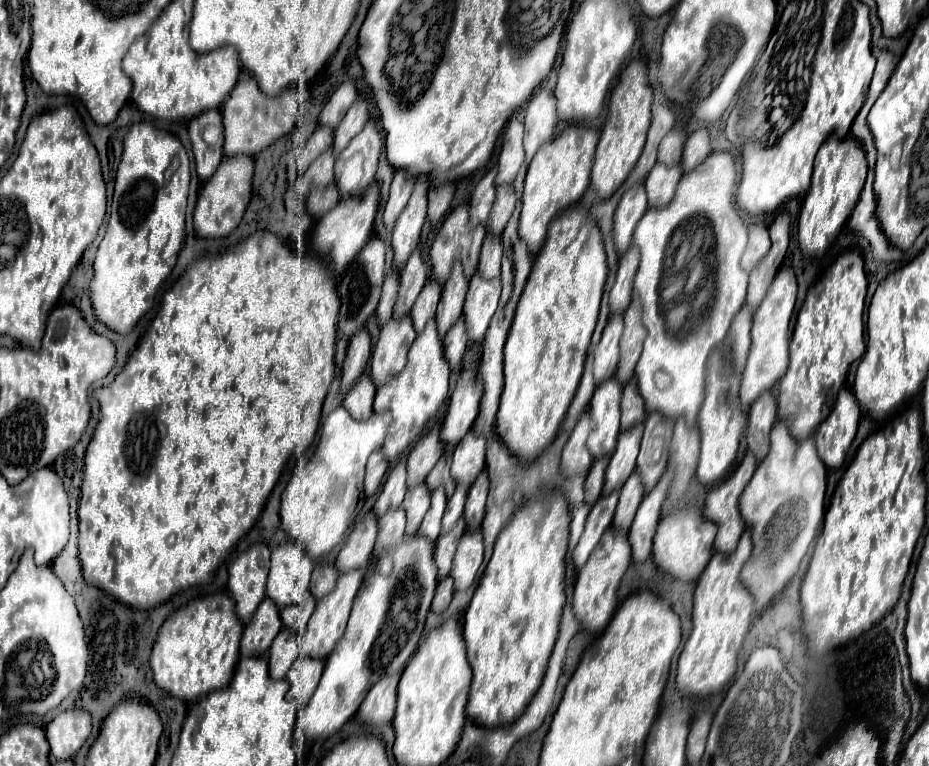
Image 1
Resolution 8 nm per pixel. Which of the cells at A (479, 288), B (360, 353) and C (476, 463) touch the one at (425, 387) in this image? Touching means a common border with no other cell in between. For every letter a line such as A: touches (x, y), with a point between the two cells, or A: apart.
A: apart
B: apart
C: apart

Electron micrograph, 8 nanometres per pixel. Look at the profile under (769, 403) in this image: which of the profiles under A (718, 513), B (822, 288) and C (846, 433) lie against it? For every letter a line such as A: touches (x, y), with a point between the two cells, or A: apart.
A: touches (753, 455)
B: touches (777, 408)
C: apart

